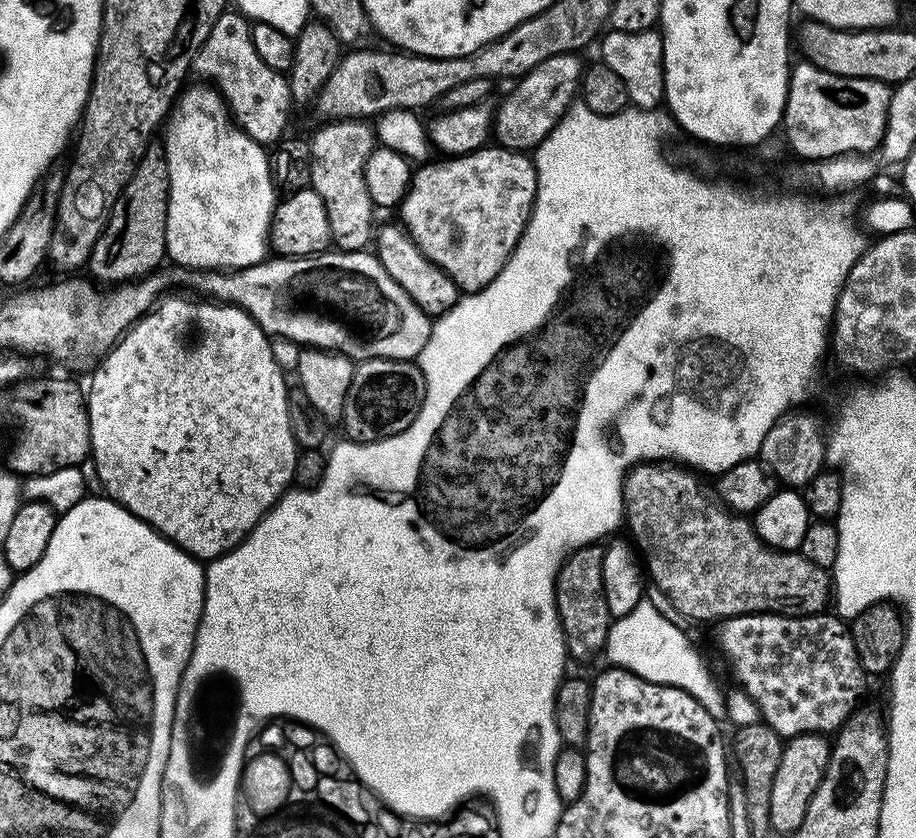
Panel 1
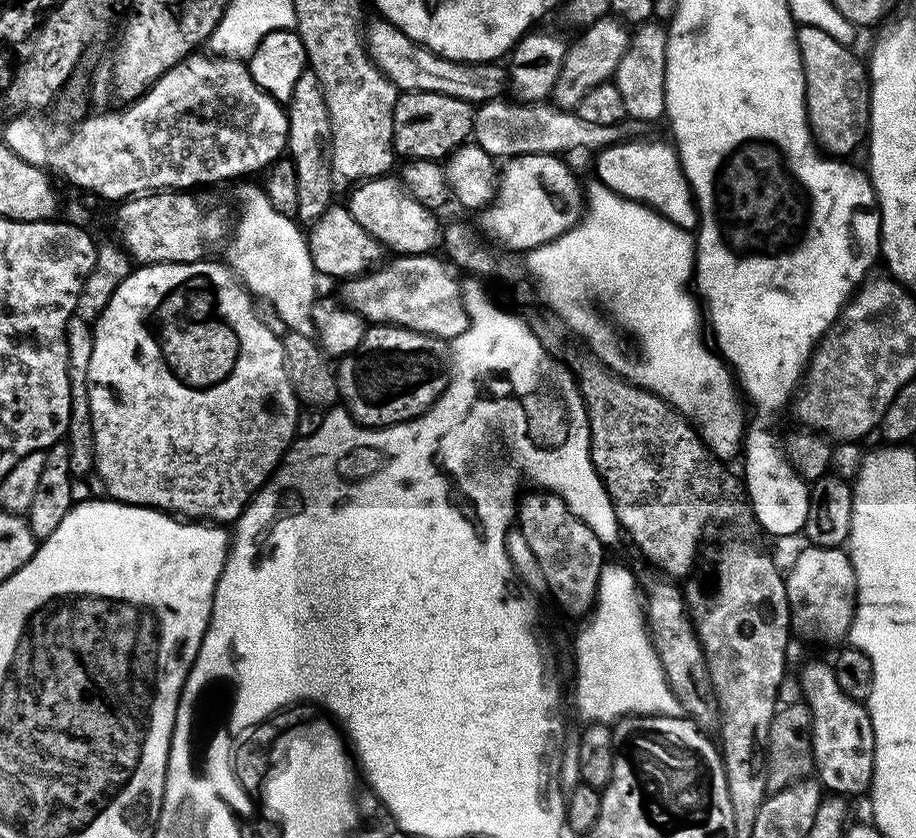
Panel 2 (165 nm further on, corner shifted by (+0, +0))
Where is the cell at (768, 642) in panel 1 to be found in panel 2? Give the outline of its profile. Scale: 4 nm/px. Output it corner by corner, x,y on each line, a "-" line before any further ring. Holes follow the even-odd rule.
824,660
810,661
800,672
800,688
812,715
812,764
819,783
842,798
853,798
863,792
865,795
872,787
876,757
874,726
867,703
850,698
838,686
835,667
829,661
828,664

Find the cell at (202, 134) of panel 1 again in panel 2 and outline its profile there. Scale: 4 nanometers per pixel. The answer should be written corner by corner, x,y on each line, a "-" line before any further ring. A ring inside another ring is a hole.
263,187
242,189
240,221
237,224
235,221
232,241
231,236
227,241
226,263
249,293
255,294
261,301
264,299
272,303
271,307
286,321
291,331
312,336
316,332
312,314
316,311
318,299
318,273
305,233
302,228
300,232
299,226
301,227
293,217
278,214
278,210
270,206
270,198

